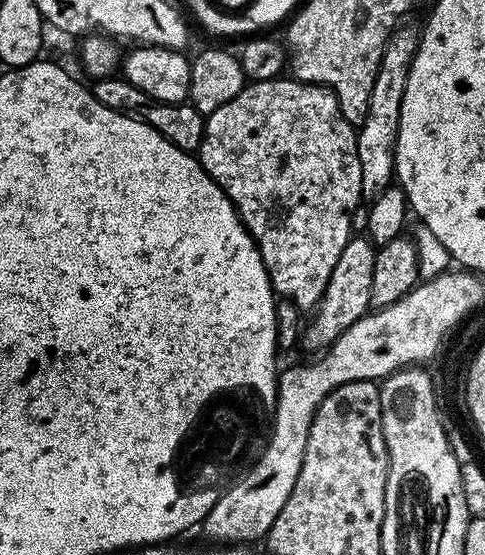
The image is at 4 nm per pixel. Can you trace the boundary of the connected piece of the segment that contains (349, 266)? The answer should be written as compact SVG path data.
M367 236L349 238L346 248L342 248L342 256L338 256L338 264L334 264L334 272L330 272L330 284L326 284L326 292L322 292L320 303L311 311L312 318L302 330L302 346L312 352L323 352L370 310L370 287L374 277L374 260L378 247Z

